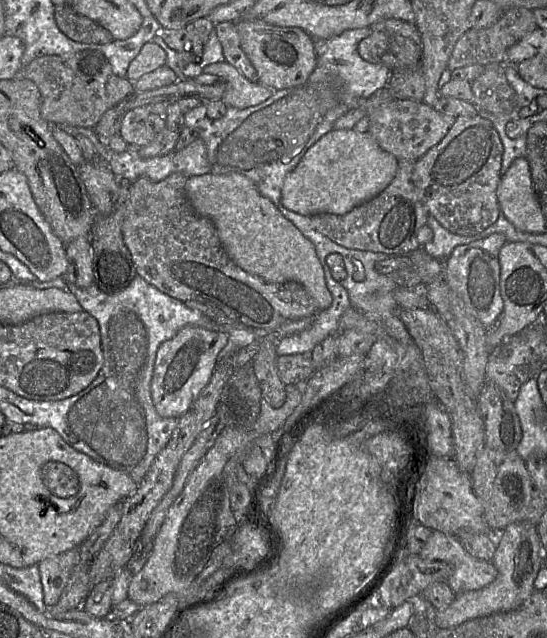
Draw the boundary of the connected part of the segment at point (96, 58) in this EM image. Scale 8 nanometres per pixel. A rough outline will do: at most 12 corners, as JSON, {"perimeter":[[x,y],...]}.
{"perimeter":[[99,50],[22,69],[51,125],[95,128],[135,92]]}

